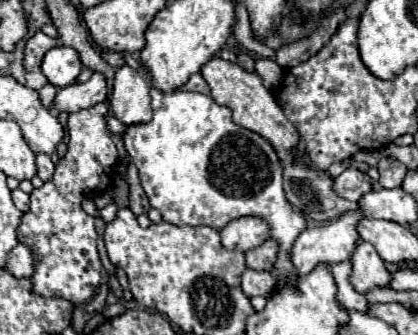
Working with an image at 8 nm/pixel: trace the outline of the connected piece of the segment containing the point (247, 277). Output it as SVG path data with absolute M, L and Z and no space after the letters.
M246 270L242 274L242 290L248 298L252 296L268 296L276 288L276 280L270 272L252 272Z

